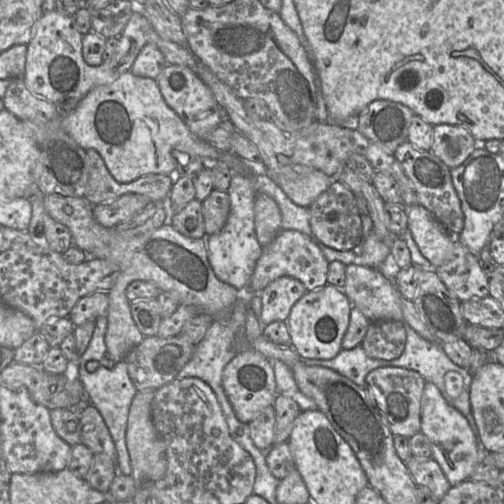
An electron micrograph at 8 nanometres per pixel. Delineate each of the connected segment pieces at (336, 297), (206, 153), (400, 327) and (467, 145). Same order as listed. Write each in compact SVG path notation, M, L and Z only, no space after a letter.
M329 283L306 293L292 306L286 320L291 347L301 358L332 359L342 350L352 304L343 289Z
M131 71L121 74L115 81L92 89L79 104L62 118L66 133L84 150L94 149L103 158L109 172L119 183L129 183L151 174L175 176L176 161L173 150L186 152L207 163L216 163L223 152L205 140L196 137L180 117L167 105L157 80L134 75Z
M379 320L370 322L361 346L368 357L390 361L402 354L405 344L404 321Z
M459 125L433 126L431 152L450 169L463 164L477 148L477 139Z

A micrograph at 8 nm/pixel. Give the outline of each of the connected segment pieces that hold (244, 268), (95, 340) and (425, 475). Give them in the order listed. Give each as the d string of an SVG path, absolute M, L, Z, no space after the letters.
M232 173L230 186L227 190L230 200L227 222L220 232L206 237L208 261L219 280L233 286L239 292L248 290L251 276L263 248L256 238L254 224L254 201L259 193L270 196L279 206L282 215L281 230L297 230L309 236L318 245L328 262L339 261L346 266L354 263L355 251L335 250L317 239L310 226L308 207L295 204L271 177L266 174Z
M107 314L96 319L96 326L90 343L84 354L80 357L77 366L74 366L74 373L82 383L91 404L94 405L101 414L110 432L117 450L116 465L118 473L130 476L132 474L132 468L126 446L126 431L131 402L137 389L129 377L125 361L116 362L112 369L107 369L99 363L99 361L107 355L105 344L107 323Z
M411 456L404 461L417 486L426 486L441 500L452 487L439 464L433 459L420 459Z

